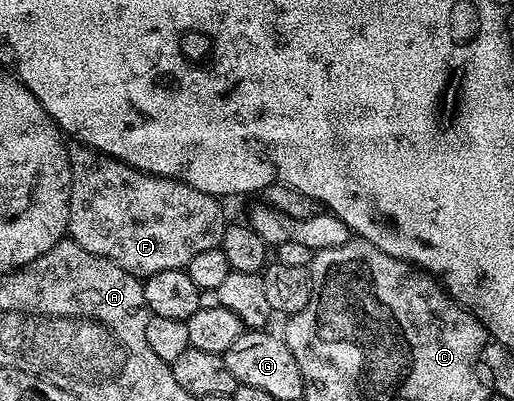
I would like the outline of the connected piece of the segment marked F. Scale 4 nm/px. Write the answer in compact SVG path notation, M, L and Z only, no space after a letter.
M74 145L70 147L70 168L72 185L70 186L70 230L69 238L76 245L96 253L124 269L128 273L145 277L164 273L168 269L183 270L204 249L222 246L224 229L228 218L215 196L200 193L187 183L177 183L175 179L165 179L159 175L149 175L137 171L107 155L93 151L91 147Z

